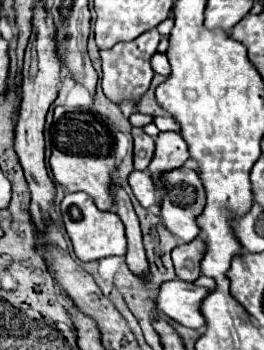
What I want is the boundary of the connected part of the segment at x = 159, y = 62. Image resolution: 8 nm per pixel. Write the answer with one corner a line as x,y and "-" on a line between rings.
155,53
153,55
153,71
159,73
159,75
163,75
163,77
169,77
171,65
169,65
169,61
167,61
167,57
163,53

